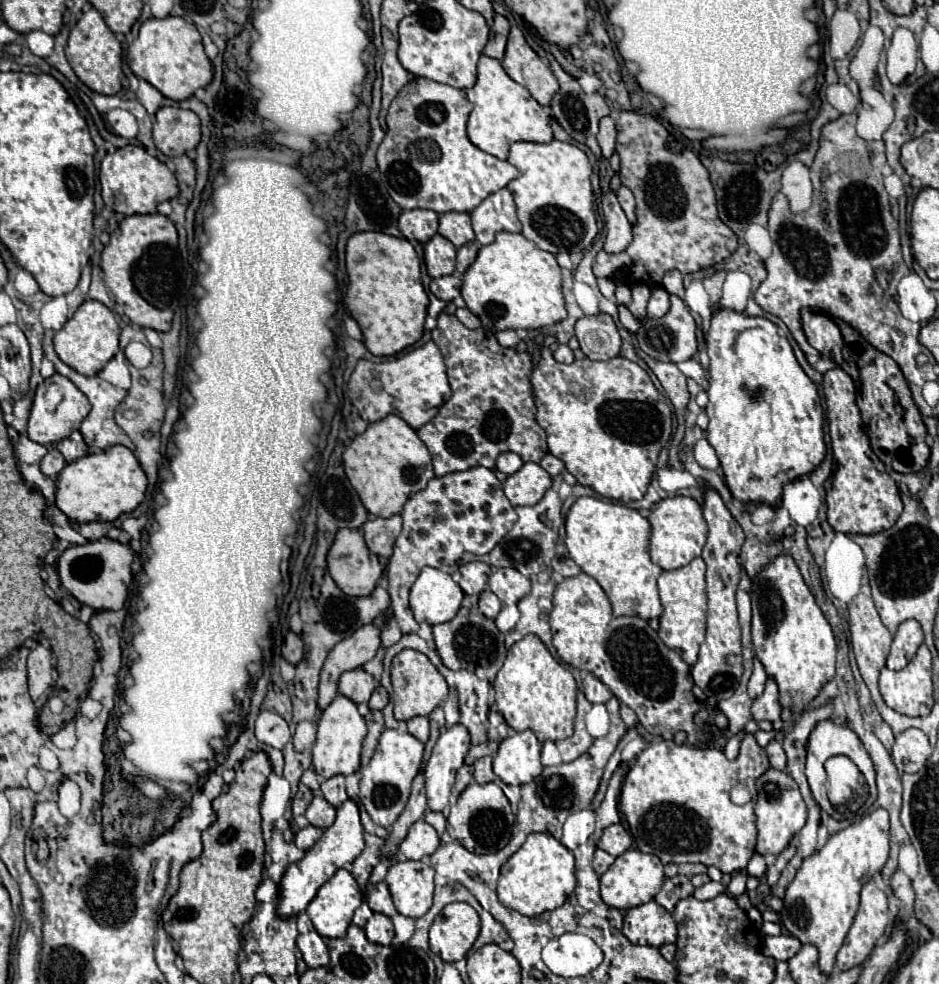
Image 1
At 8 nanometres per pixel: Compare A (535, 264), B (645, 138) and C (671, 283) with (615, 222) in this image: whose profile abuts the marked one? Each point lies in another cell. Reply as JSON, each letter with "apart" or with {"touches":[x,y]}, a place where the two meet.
{"A":"apart","B":{"touches":[623,249]},"C":"apart"}

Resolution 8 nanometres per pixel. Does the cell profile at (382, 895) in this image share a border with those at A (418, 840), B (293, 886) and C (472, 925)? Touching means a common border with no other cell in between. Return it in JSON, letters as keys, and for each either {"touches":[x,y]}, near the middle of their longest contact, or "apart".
{"A":"apart","B":"apart","C":"apart"}

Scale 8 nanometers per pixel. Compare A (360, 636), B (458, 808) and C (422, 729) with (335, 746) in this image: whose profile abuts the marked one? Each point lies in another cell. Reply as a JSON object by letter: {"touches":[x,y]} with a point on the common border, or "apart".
{"A":{"touches":[331,701]},"B":"apart","C":"apart"}

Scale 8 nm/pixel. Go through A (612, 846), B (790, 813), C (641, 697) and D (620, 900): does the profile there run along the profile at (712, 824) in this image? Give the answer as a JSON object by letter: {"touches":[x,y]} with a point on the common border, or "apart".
{"A":{"touches":[631,838]},"B":{"touches":[753,809]},"C":{"touches":[697,746]},"D":{"touches":[650,853]}}

